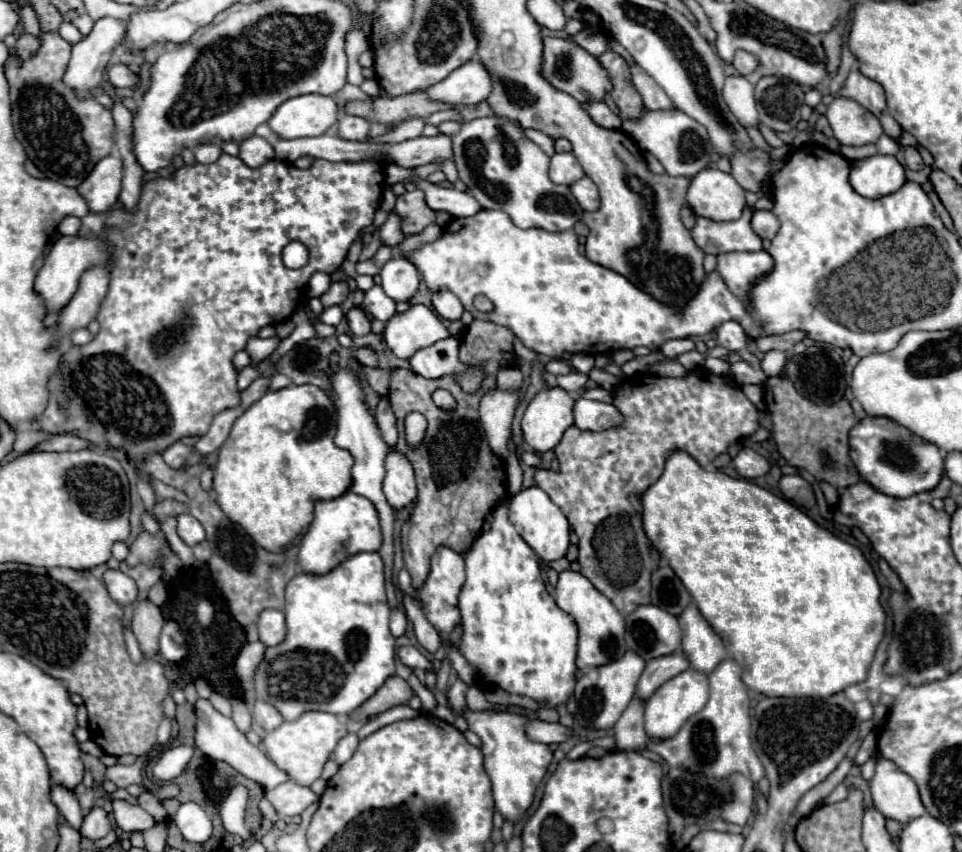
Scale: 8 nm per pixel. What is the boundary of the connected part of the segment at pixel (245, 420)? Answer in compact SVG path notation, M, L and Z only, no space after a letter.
M292 384L276 392L266 392L234 422L230 436L218 450L212 486L218 506L232 522L240 524L256 544L270 552L282 552L284 546L294 544L294 538L308 530L314 518L316 500L338 498L350 488L350 466L354 464L354 458L350 458L346 450L334 446L334 434L334 402L330 402L326 390L312 384Z

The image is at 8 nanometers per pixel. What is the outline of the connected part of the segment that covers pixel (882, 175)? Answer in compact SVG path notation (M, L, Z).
M876 154L872 158L854 162L848 182L860 196L878 200L896 192L906 182L904 166L894 156Z

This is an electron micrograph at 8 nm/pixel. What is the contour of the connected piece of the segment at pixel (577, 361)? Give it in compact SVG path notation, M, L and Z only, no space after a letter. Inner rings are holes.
M574 354L572 356L572 366L582 372L582 374L588 374L592 370L592 356L588 354Z

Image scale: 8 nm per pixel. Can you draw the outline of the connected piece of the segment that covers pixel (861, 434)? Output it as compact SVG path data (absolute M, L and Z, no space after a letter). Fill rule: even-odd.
M864 418L858 422L850 430L850 458L864 482L868 482L874 490L894 498L908 498L932 490L944 474L942 452L890 418Z

